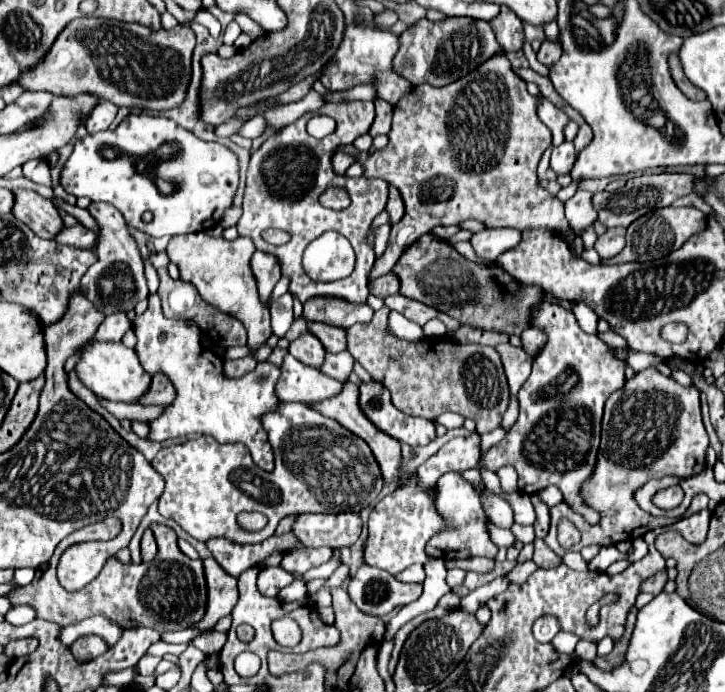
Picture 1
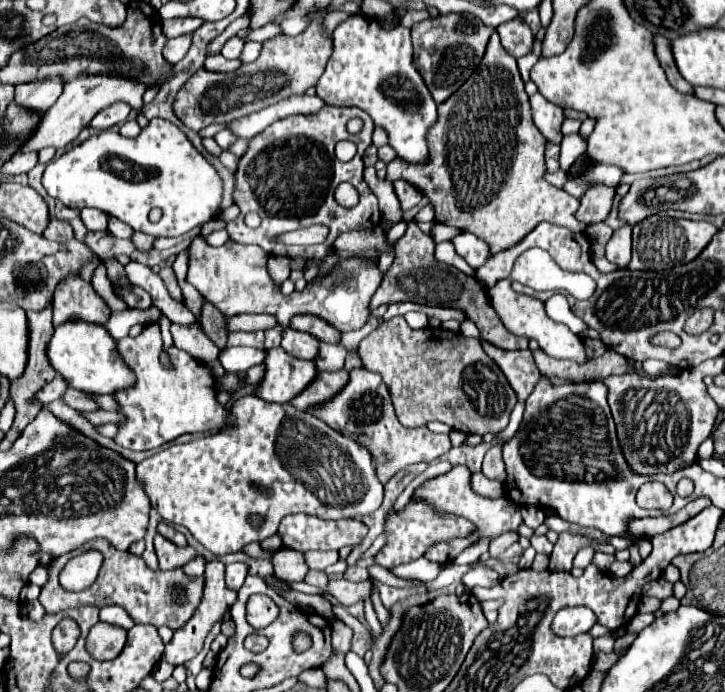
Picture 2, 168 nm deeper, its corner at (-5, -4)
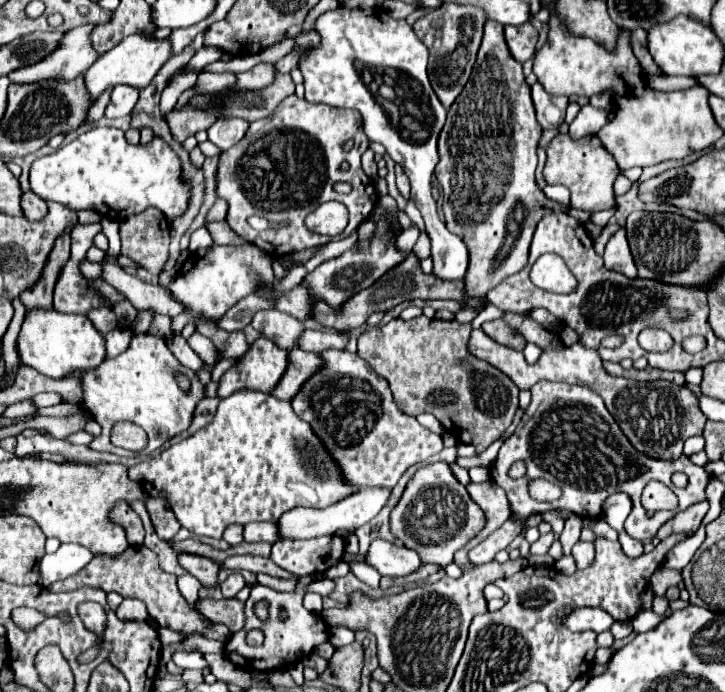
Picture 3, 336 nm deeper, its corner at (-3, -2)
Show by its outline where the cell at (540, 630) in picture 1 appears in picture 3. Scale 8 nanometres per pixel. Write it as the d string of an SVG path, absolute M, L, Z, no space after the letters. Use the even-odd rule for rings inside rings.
M582 608L578 612L572 612L564 618L564 624L574 630L574 632L580 632L580 630L594 630L596 634L600 632L606 632L610 630L610 626L614 624L614 618L600 610L600 608Z

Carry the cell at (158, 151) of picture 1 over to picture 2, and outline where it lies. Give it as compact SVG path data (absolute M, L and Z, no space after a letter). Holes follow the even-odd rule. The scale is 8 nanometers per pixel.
M152 118L136 138L124 138L116 130L106 130L90 136L80 146L70 148L58 160L50 162L42 176L42 184L50 196L62 200L70 208L78 208L78 210L86 206L98 208L130 224L136 232L144 232L154 238L182 236L214 220L220 212L222 190L224 190L224 182L218 170L196 150L190 138L176 124L162 118ZM152 208L162 210L162 218L156 224L148 220L148 212Z

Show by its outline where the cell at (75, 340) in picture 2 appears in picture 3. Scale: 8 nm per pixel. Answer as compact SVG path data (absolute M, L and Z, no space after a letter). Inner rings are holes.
M32 308L26 312L16 338L20 362L50 378L64 378L70 372L86 372L104 362L104 336L94 328L88 316L60 314L54 308Z

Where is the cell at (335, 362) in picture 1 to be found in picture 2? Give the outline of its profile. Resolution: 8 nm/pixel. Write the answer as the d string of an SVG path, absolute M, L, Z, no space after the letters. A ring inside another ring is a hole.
M320 342L320 358L316 358L316 366L320 370L336 372L344 368L348 350L344 346L334 346L334 344L324 344Z

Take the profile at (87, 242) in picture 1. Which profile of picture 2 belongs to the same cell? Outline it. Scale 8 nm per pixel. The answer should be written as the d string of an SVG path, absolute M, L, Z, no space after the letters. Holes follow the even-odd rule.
M52 218L50 220L50 226L44 230L44 236L48 240L72 240L74 238L74 230L66 222Z

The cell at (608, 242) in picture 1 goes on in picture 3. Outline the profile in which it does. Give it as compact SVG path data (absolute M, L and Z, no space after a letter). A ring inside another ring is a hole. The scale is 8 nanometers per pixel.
M620 228L608 242L604 252L604 266L608 266L614 272L620 272L628 278L636 278L638 270L634 264L634 258L628 248L628 240L624 236L624 228Z

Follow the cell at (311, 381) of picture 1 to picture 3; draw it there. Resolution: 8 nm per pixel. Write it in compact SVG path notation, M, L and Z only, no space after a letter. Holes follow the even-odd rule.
M256 338L248 352L226 370L218 382L218 398L226 398L240 388L272 392L284 368L288 366L288 352L276 348L268 338Z

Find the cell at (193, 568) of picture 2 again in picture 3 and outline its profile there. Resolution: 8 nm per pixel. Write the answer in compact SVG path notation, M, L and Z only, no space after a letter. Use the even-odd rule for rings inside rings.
M184 574L178 578L178 588L180 588L180 594L190 602L190 606L196 606L196 600L198 600L198 590L200 590L200 582L196 578L192 578L190 574Z

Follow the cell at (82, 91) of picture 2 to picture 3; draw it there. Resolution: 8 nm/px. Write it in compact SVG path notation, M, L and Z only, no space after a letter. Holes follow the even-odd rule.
M138 34L128 36L116 48L102 54L100 60L96 60L96 64L92 68L88 68L88 72L84 74L88 94L96 100L108 86L116 86L116 84L128 84L128 86L142 90L150 84L150 80L158 74L158 70L166 64L166 60L170 56L172 56L172 44L168 38L150 40L150 38L138 36Z

